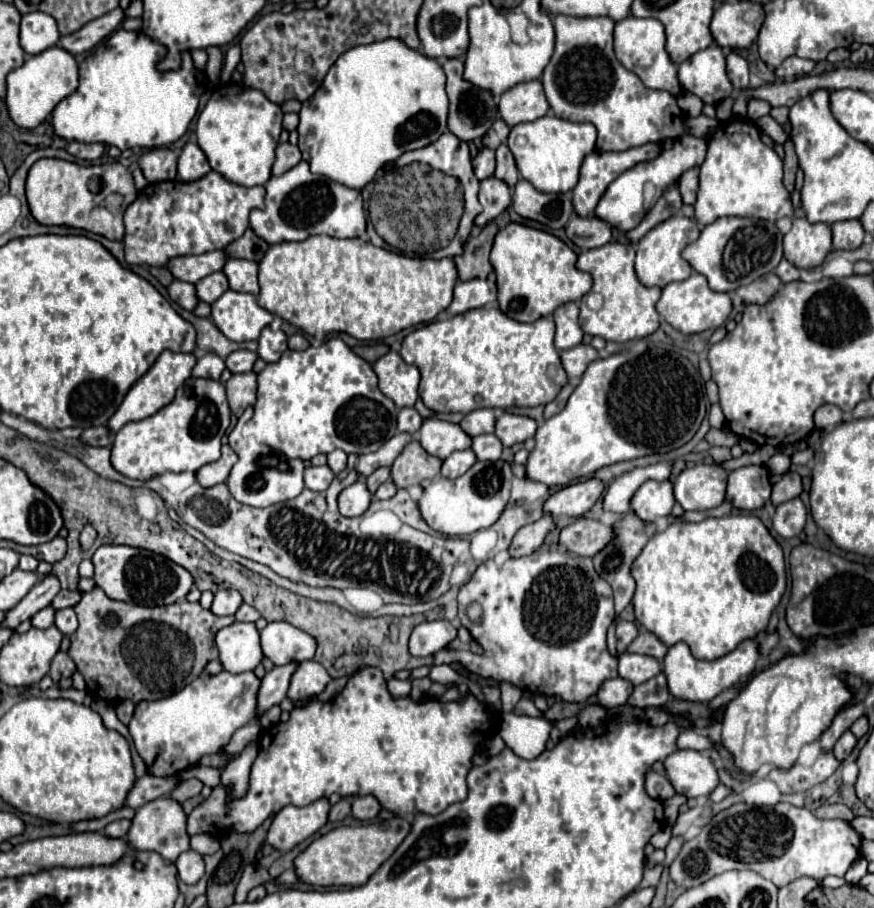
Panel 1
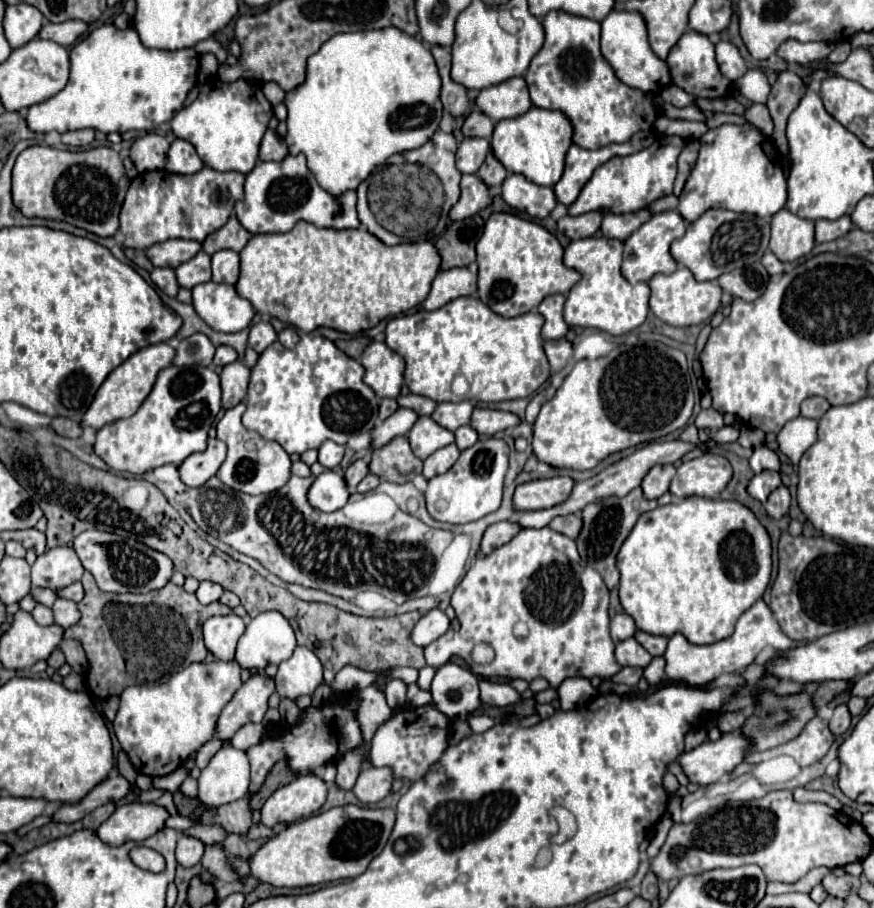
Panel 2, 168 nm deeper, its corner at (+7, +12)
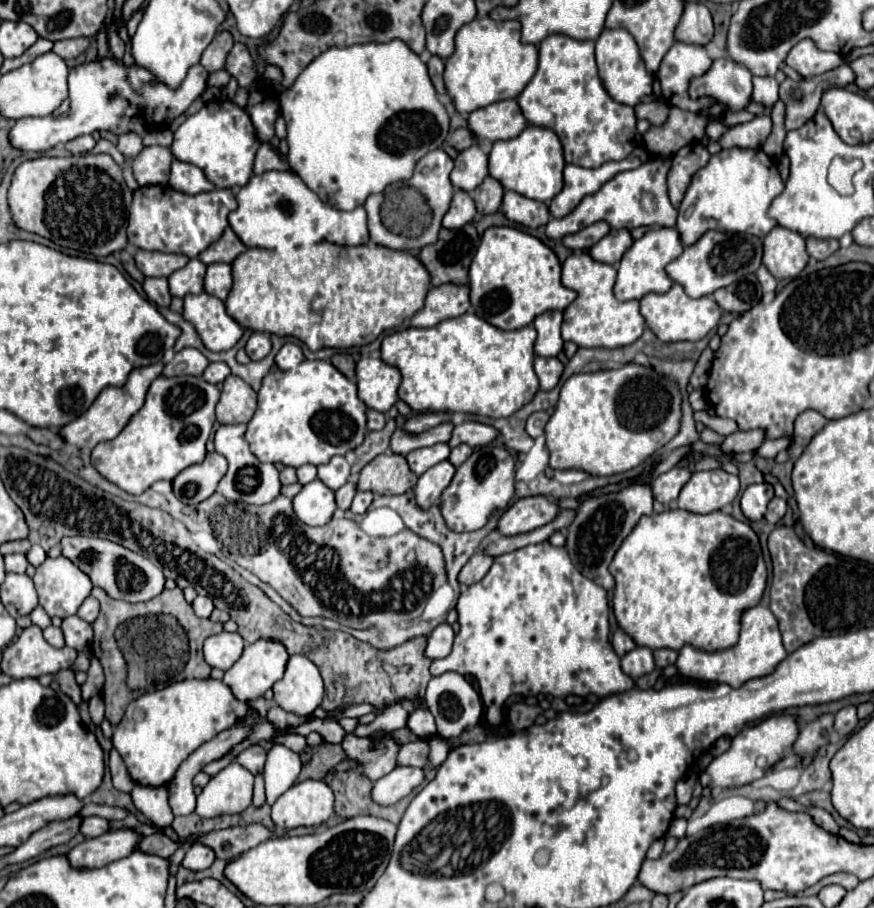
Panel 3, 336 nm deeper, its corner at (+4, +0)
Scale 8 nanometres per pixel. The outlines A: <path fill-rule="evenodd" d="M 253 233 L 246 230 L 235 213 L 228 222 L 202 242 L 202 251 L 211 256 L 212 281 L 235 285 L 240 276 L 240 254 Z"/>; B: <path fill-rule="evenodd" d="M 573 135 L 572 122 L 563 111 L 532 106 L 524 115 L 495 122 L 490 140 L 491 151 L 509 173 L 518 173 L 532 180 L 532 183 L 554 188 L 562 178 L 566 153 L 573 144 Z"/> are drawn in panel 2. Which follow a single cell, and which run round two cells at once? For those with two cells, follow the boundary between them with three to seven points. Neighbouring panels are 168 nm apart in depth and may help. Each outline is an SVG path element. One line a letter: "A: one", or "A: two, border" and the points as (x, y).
A: two, border (238, 252), (223, 248), (210, 255)
B: one

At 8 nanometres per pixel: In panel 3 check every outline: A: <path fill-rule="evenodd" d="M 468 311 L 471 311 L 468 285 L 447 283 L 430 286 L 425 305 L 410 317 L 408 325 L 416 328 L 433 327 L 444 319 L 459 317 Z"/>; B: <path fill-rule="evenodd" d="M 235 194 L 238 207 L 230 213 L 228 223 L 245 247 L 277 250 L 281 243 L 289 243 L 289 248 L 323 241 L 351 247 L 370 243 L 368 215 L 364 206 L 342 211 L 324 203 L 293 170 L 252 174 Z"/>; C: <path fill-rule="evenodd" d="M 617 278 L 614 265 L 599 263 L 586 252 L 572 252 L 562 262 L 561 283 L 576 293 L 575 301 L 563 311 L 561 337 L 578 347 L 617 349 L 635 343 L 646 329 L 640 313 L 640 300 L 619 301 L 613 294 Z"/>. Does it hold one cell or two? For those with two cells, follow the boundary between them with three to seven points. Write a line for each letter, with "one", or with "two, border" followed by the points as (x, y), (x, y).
A: one
B: one
C: one

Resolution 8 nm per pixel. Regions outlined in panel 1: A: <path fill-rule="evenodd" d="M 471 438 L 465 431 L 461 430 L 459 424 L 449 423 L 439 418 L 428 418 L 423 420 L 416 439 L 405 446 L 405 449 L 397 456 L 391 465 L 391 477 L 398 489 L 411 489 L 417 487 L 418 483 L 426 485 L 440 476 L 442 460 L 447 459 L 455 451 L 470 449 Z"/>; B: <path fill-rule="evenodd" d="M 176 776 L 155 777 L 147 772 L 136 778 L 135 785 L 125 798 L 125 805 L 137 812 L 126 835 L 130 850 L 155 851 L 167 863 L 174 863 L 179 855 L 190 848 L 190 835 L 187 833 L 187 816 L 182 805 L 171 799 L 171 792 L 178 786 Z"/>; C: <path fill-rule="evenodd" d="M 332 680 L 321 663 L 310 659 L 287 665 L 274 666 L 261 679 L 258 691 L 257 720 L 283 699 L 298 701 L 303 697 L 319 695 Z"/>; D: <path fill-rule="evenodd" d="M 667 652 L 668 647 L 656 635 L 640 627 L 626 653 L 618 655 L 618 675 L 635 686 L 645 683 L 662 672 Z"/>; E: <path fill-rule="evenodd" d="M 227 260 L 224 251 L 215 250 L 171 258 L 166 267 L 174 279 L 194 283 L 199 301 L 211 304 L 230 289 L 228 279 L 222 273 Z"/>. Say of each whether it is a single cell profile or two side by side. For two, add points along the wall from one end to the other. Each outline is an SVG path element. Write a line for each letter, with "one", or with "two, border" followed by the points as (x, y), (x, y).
A: two, border (417, 438), (420, 445), (427, 452), (442, 459)
B: two, border (169, 796), (159, 796), (135, 809)
C: two, border (298, 664), (290, 676), (286, 693), (287, 697)
D: two, border (626, 652), (637, 652), (653, 656), (661, 664)
E: two, border (221, 271), (211, 272), (194, 283)

